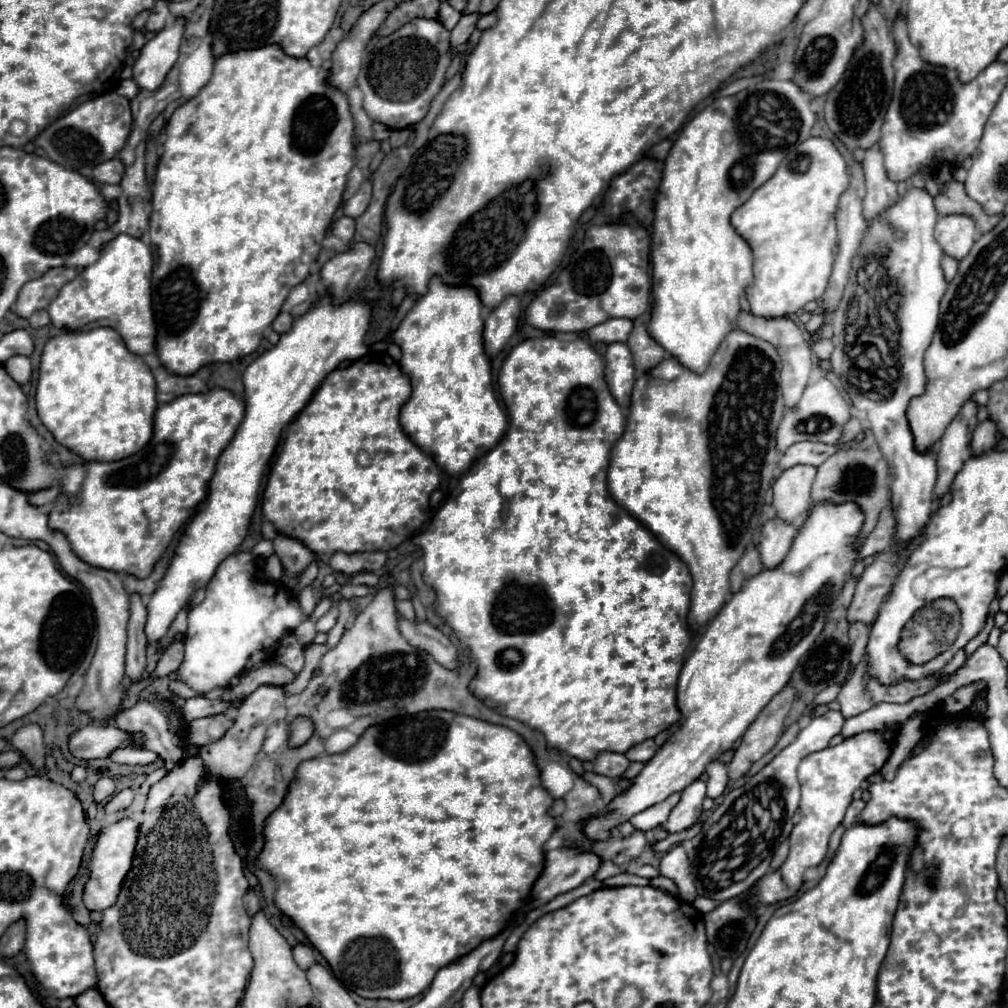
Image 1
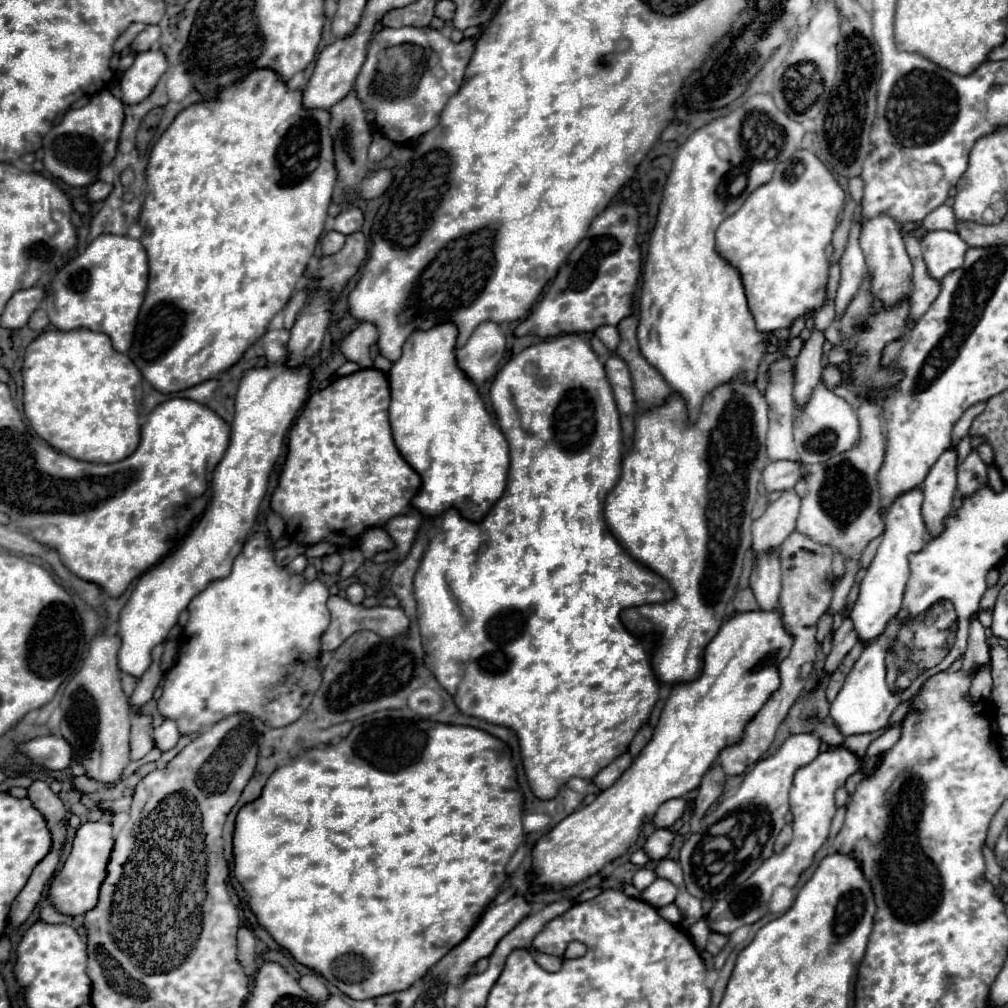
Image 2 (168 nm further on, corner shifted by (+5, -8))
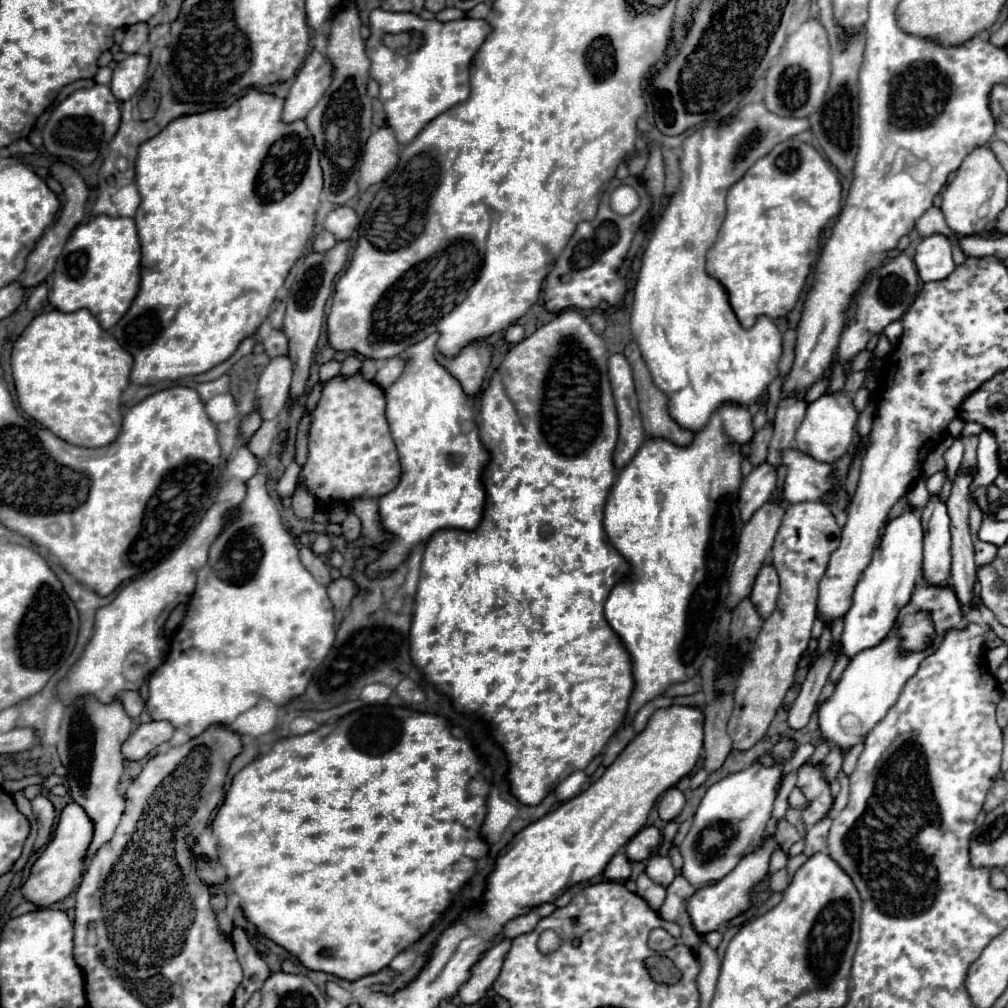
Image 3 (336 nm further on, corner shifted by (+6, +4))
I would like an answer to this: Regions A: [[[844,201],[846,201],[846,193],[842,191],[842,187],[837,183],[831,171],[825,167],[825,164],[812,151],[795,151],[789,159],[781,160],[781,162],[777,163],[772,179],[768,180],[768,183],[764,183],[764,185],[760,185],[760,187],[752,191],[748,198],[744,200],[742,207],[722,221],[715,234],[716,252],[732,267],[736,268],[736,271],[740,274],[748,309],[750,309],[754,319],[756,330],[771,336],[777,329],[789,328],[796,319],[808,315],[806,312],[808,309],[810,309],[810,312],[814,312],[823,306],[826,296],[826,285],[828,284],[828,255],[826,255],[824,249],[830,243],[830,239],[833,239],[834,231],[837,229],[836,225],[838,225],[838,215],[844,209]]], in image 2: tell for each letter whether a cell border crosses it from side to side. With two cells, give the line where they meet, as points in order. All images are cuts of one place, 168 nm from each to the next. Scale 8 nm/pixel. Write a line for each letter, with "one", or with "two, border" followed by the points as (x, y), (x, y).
A: one

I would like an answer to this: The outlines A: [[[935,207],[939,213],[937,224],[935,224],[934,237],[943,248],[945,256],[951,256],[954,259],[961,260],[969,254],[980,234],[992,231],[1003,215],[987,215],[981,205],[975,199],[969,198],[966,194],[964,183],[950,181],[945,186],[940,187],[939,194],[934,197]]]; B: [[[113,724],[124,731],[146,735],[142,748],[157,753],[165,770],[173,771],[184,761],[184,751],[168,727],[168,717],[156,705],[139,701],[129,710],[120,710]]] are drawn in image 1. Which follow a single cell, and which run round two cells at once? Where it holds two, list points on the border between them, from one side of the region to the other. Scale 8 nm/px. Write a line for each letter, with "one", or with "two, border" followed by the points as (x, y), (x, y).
A: two, border (940, 216), (954, 213), (968, 214), (974, 221), (976, 231), (979, 234)
B: one

